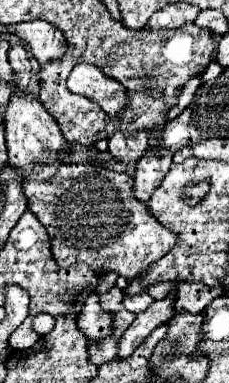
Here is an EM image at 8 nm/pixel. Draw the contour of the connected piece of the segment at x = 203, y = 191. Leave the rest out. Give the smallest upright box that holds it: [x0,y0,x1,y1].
[183,181,211,205]

